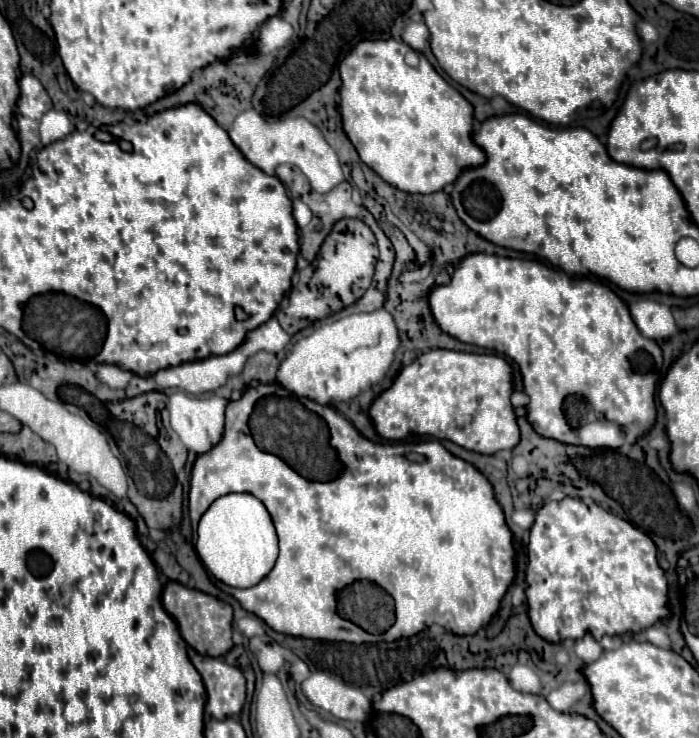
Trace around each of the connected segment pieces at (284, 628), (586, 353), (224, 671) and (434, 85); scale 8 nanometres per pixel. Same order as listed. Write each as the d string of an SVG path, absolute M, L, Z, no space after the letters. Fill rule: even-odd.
M262 383L258 387L248 387L238 401L230 401L226 405L226 429L220 443L198 455L194 461L188 493L188 515L192 527L196 527L202 513L212 505L214 499L232 491L252 493L272 515L280 539L280 555L274 569L254 587L236 589L216 579L212 579L212 583L224 593L236 597L248 613L260 617L274 631L294 637L346 643L391 642L412 637L436 621L456 635L474 635L478 629L482 629L492 615L496 615L500 601L514 579L512 533L504 521L500 505L494 499L488 479L470 463L448 453L438 441L386 445L372 443L332 407L310 399L302 399L302 405L314 411L316 417L320 415L320 423L306 423L306 429L320 431L320 435L300 435L296 441L254 443L248 429L248 415L262 395L284 395L284 389L274 383ZM356 579L374 581L394 597L396 621L386 633L366 633L358 625L338 617L336 589L342 589Z
M474 253L454 265L448 285L434 285L430 289L428 303L436 325L444 333L516 361L524 381L524 393L530 397L528 421L536 433L570 445L618 449L624 443L634 443L652 427L656 419L654 391L662 365L662 351L656 341L640 335L626 303L600 281L570 275L556 267L544 265L542 261ZM566 395L584 395L594 409L594 419L590 425L570 427L560 409Z
M194 655L192 663L206 687L206 711L216 719L238 715L246 699L246 679L240 669L206 655Z
M366 39L356 43L340 61L340 115L344 133L360 159L386 183L406 193L434 193L452 183L464 167L484 163L484 151L472 143L472 105L436 73L424 55L420 55L418 67L408 67L404 63L406 51L408 45L396 39Z

